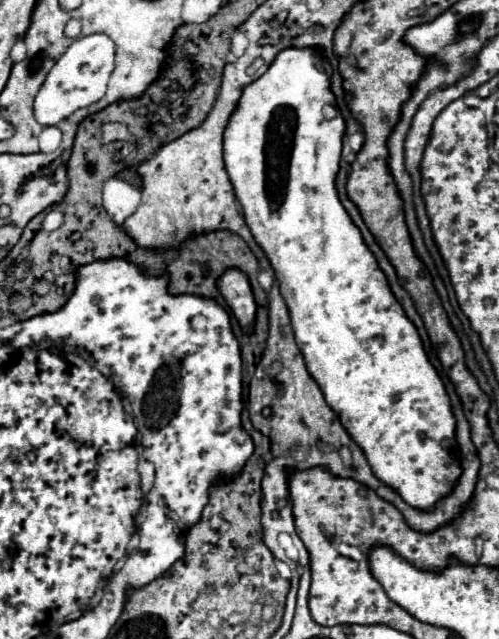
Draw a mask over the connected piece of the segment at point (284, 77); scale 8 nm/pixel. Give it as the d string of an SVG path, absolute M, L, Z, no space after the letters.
M285 49L285 51L281 51L275 57L275 61L271 63L271 67L267 69L267 73L243 89L241 101L239 101L239 105L237 105L237 109L235 109L233 117L229 119L229 125L225 129L223 161L225 161L227 175L229 175L231 185L233 185L235 197L243 207L243 217L247 221L247 227L251 229L255 241L261 245L267 259L271 261L271 267L273 267L275 277L279 281L279 289L281 289L283 299L285 299L285 303L289 307L289 317L291 317L291 325L293 325L293 331L295 331L295 341L297 341L297 345L299 345L299 349L301 349L301 353L305 357L307 371L319 383L327 405L331 405L331 409L343 421L343 427L351 433L353 441L363 449L373 473L385 485L393 487L409 505L413 505L417 509L431 509L437 499L451 493L455 481L461 475L459 457L457 457L457 443L455 443L455 417L453 417L453 411L451 411L451 403L449 403L445 385L439 379L433 365L429 363L415 325L407 319L403 307L393 297L393 293L391 293L391 289L387 285L385 273L379 269L373 253L363 243L363 237L361 237L359 229L353 225L351 217L347 215L347 211L339 203L339 195L337 195L337 189L335 189L335 177L337 177L337 171L339 171L341 145L343 145L343 135L345 135L345 121L343 121L341 115L337 115L333 119L325 117L323 109L327 105L335 103L335 95L331 93L329 77L331 77L329 63L325 63L325 61L317 63L315 53L311 49Z

